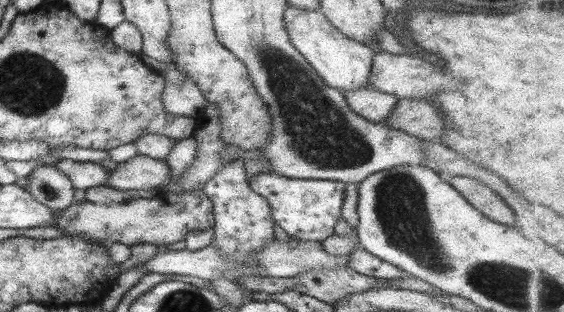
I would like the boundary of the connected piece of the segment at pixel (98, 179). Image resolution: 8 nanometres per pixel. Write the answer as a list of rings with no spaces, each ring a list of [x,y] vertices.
[[[63,159],[55,162],[55,167],[60,170],[71,181],[77,190],[85,190],[94,186],[108,186],[110,170],[97,163],[81,161],[73,162]]]

